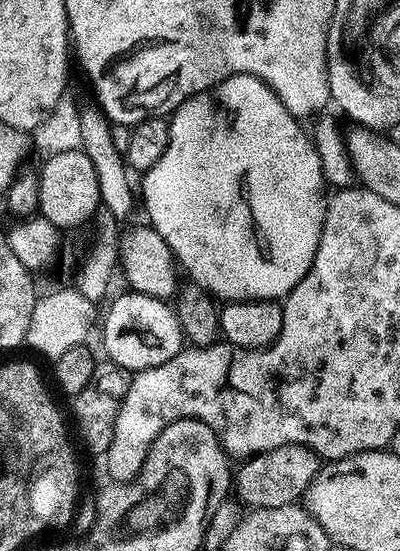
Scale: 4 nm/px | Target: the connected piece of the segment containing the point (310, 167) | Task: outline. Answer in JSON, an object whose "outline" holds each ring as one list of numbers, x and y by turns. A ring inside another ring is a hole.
{"outline":[[238,74,211,87,210,90,195,94,176,108,169,118,171,139,165,148,165,156,153,164,151,170,142,175,143,194,147,197,146,221,154,226,156,232,169,244,176,263,188,270,190,281,196,282,212,298,228,302,273,302,286,299,293,288,309,272,317,256,317,248,323,231,323,217,327,214,325,201,325,179,319,153,315,151,314,141,302,130,300,119,290,114,281,100,260,78,248,74]]}

